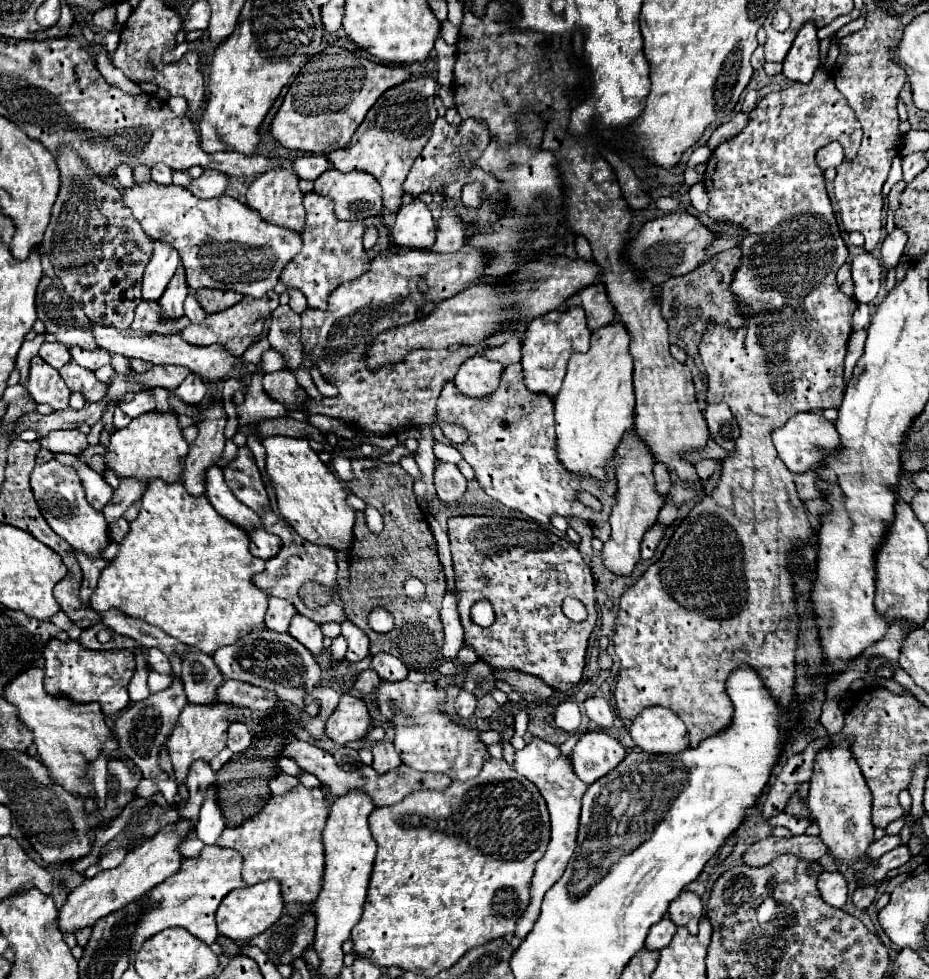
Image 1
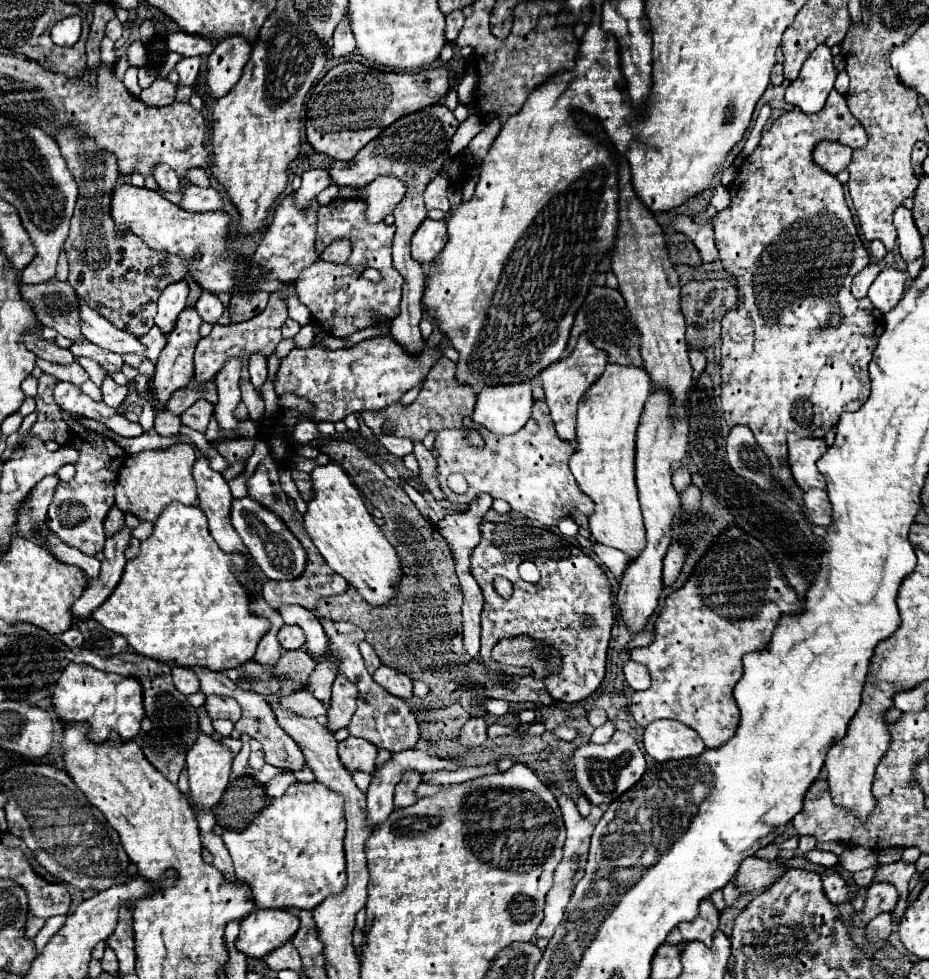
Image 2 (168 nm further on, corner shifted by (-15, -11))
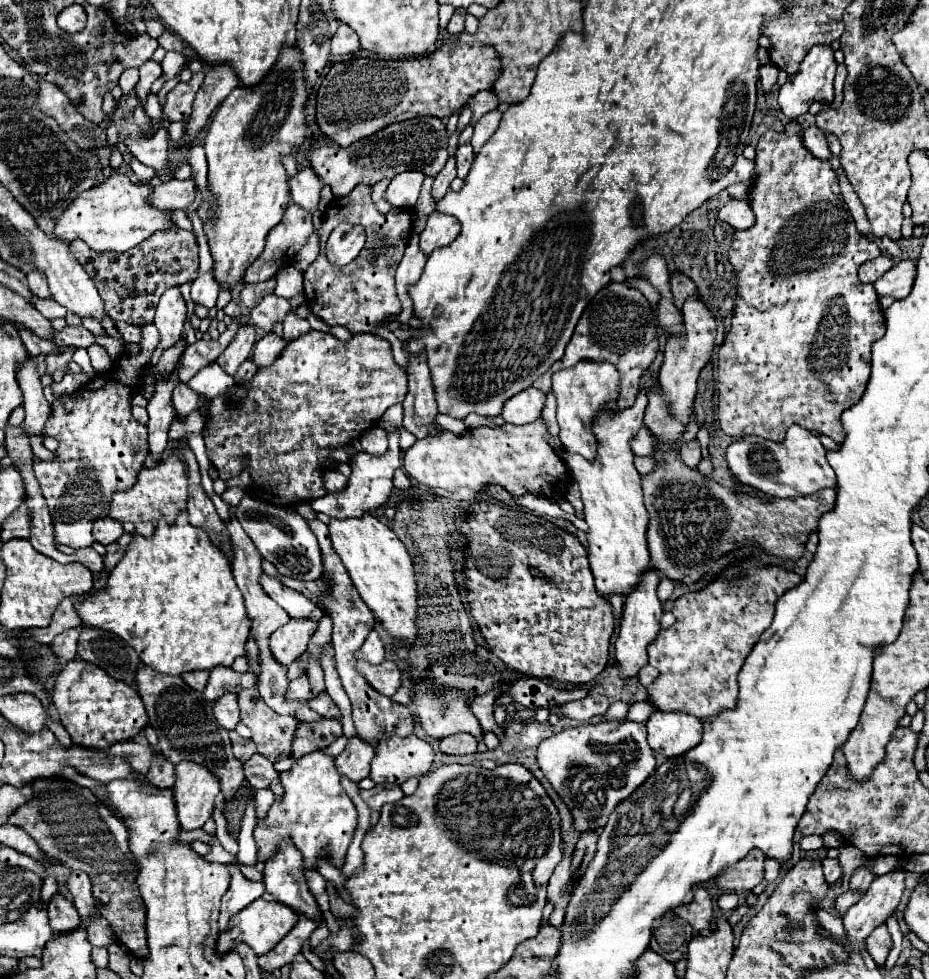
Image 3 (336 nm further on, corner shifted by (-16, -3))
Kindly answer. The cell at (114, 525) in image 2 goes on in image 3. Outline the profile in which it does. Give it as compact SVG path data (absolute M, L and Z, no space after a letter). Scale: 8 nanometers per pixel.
M110 516L100 518L100 520L96 520L96 524L94 524L94 538L96 538L96 542L100 542L100 544L104 544L104 546L116 542L122 534L124 534L122 522L120 522L120 520L114 520L114 518L110 518Z

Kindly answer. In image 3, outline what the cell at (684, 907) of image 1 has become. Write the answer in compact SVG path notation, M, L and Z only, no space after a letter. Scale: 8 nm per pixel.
M696 886L694 900L688 908L676 908L676 916L686 920L694 930L708 930L710 928L710 918L712 918L712 900L706 888Z

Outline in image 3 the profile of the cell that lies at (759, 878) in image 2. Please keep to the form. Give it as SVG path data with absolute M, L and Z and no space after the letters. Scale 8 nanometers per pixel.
M750 850L738 864L722 872L716 882L724 892L748 892L764 878L764 852Z

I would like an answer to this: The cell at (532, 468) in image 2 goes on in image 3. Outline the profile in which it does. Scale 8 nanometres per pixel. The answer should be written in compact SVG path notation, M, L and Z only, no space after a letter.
M542 416L524 426L478 426L466 428L462 434L440 430L434 438L416 440L416 444L404 452L402 466L414 482L430 488L454 492L466 486L480 492L484 484L500 484L514 496L532 494L560 502L570 484L570 472L548 440L550 432Z

